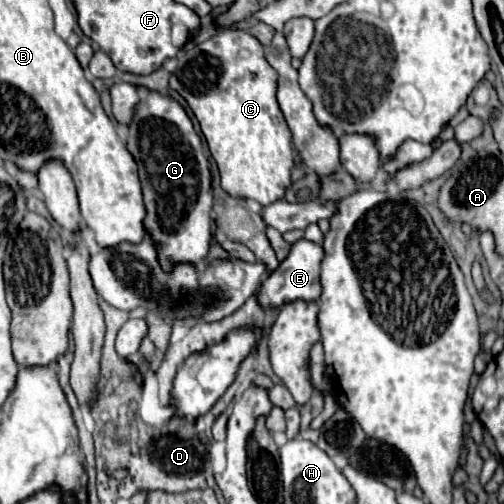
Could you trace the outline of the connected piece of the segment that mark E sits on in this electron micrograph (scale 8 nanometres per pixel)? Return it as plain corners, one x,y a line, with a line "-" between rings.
300,239
292,245
288,257
280,263
280,267
268,275
258,287
258,301
264,307
280,307
290,301
318,301
322,287
320,287
320,263
322,263
324,251
318,243
312,243
308,239

